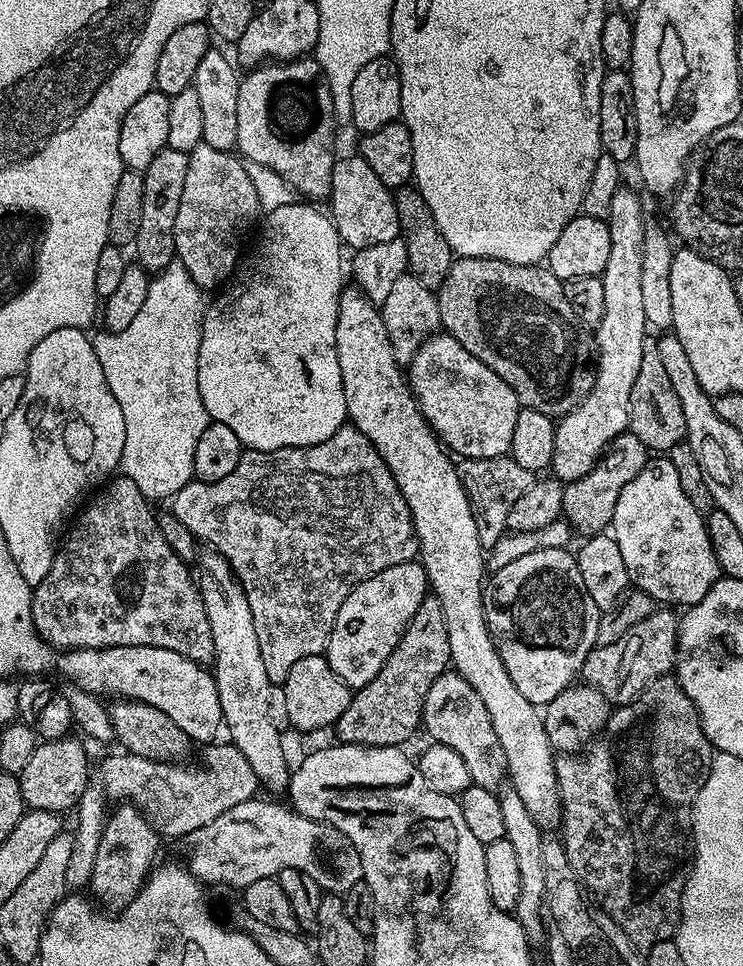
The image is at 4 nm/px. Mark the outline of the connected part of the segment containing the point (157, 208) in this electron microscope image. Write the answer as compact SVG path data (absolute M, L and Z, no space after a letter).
M166 146L156 155L154 162L143 169L142 226L138 226L134 249L137 256L135 259L149 274L160 273L169 262L176 259L174 218L178 218L178 202L182 202L182 185L186 183L187 165L188 153Z

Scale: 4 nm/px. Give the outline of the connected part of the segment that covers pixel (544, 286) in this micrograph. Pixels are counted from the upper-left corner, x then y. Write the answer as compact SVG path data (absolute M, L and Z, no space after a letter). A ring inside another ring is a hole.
M461 256L453 259L446 278L436 292L436 301L438 302L443 331L454 337L458 342L462 342L462 346L466 346L466 350L470 350L470 354L474 354L474 358L478 358L478 362L486 362L486 366L490 366L490 370L494 370L494 374L498 374L498 378L502 378L502 382L506 382L506 386L510 386L510 390L514 390L514 394L523 407L533 408L547 416L559 418L566 415L570 410L577 408L591 390L594 372L590 367L589 353L587 356L580 349L581 329L576 323L574 310L570 310L570 302L566 302L562 281L547 266L541 266L540 264L511 264L505 260L495 260L489 256Z

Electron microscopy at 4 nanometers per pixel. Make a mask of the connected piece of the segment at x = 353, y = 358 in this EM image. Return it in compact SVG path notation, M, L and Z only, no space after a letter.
M355 286L345 287L340 293L338 306L338 322L336 323L336 353L338 366L342 370L342 386L346 398L347 419L351 427L357 428L378 450L380 457L386 462L402 498L406 498L406 506L412 515L412 531L418 545L418 560L424 566L428 575L431 595L442 602L442 614L446 614L446 634L450 634L450 650L452 651L451 667L460 673L474 691L486 710L490 713L490 722L494 722L494 734L498 734L498 742L502 742L502 750L506 750L506 766L511 791L522 798L526 810L534 818L534 822L548 830L561 823L560 787L556 782L556 756L548 735L544 729L544 718L541 709L530 703L514 686L513 679L506 672L506 666L498 654L496 644L486 622L484 613L484 589L486 587L486 549L478 538L478 526L474 526L474 514L470 510L468 495L464 489L464 481L439 436L432 431L426 422L422 410L416 405L416 398L408 386L402 366L394 358L394 350L390 346L390 338L386 334L386 326L380 317L380 309L361 294Z

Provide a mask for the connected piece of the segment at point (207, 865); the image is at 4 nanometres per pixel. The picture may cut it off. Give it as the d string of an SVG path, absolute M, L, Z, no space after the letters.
M260 799L238 802L238 806L230 806L226 814L214 818L212 824L202 826L192 833L192 849L188 852L186 867L201 885L229 884L236 890L243 890L250 886L250 882L258 882L258 878L279 877L282 870L293 868L310 874L310 878L314 878L314 882L318 882L318 886L325 893L343 894L350 890L350 886L364 879L362 858L358 850L354 850L354 842L350 842L350 838L346 838L342 830L330 826L326 820L311 820L308 816L301 816L291 807L283 808L272 800Z

